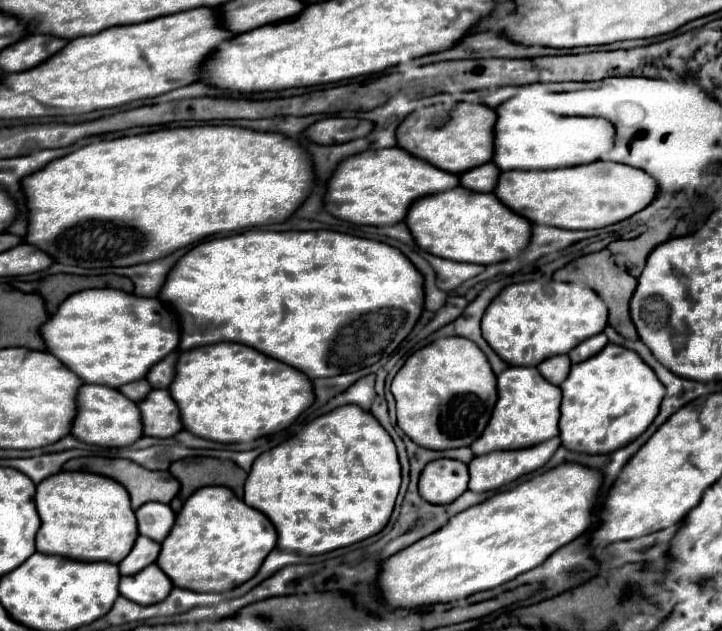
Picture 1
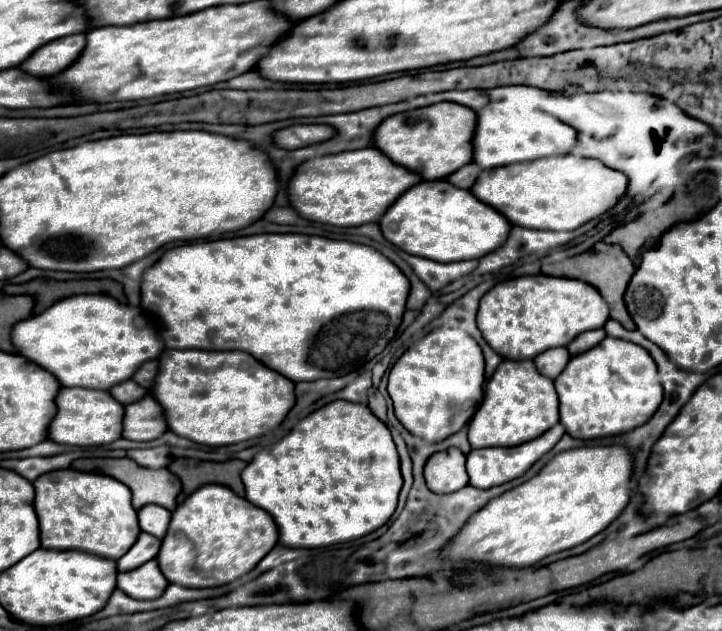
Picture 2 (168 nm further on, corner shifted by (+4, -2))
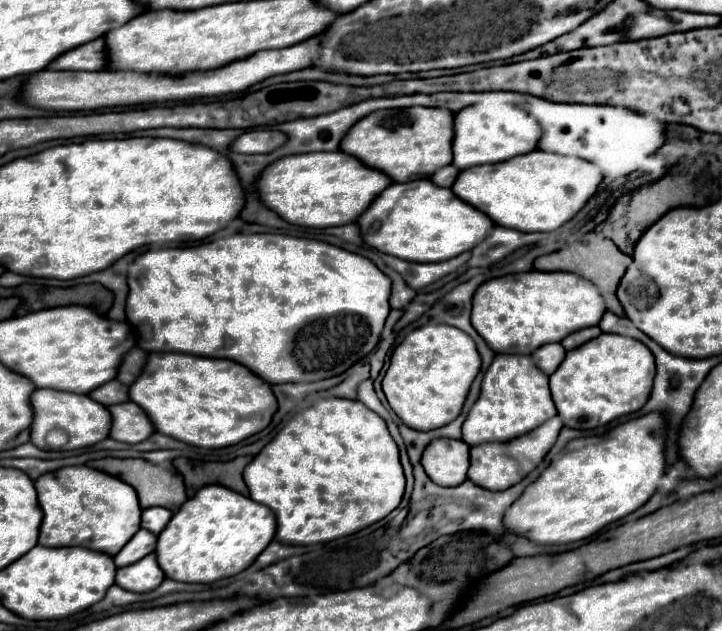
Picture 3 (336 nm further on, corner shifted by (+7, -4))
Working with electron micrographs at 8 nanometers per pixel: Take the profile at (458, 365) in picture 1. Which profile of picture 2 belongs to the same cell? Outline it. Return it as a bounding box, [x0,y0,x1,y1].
[387,328,485,440]

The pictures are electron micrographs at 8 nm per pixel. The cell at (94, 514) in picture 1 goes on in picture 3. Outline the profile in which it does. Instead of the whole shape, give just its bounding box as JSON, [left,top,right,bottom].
[36,466,140,556]

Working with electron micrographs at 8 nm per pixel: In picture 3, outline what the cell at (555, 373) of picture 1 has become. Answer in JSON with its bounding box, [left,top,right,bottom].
[532,344,566,376]

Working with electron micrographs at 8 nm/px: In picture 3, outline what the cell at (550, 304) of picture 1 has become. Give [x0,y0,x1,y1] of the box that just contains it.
[472,272,606,354]

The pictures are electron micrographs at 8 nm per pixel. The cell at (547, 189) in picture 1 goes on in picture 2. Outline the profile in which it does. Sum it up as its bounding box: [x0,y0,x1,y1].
[471,154,627,230]

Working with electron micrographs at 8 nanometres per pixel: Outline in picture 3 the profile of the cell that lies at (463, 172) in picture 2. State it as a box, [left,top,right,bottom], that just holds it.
[430,164,460,188]

